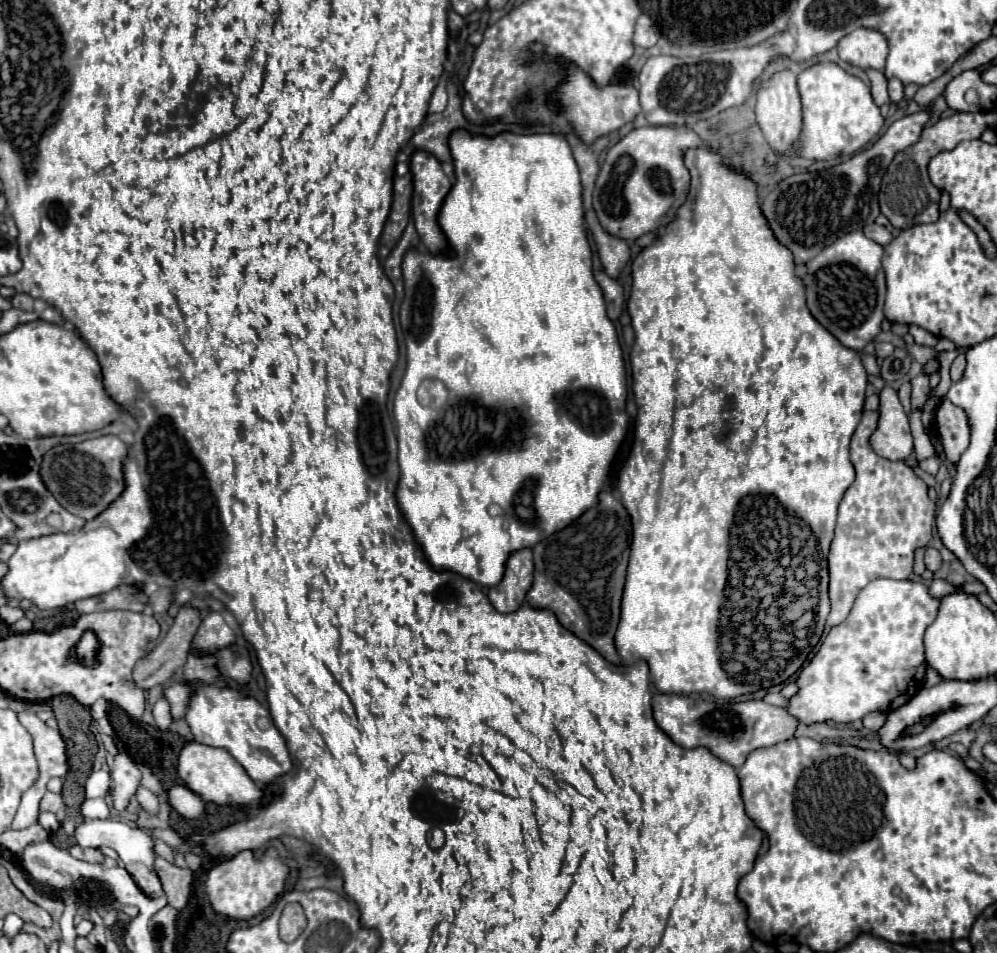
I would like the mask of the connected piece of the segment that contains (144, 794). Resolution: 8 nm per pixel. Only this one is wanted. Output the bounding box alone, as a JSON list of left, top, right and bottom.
[138,788,158,816]

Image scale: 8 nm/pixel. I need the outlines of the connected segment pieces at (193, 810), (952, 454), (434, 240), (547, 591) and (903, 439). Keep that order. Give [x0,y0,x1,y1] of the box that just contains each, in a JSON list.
[[168,784,206,820],[936,398,970,464],[410,150,450,252],[526,492,632,664],[870,386,912,460]]

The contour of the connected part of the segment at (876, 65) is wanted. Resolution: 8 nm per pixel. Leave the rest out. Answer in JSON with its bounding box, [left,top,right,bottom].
[838,28,888,70]

